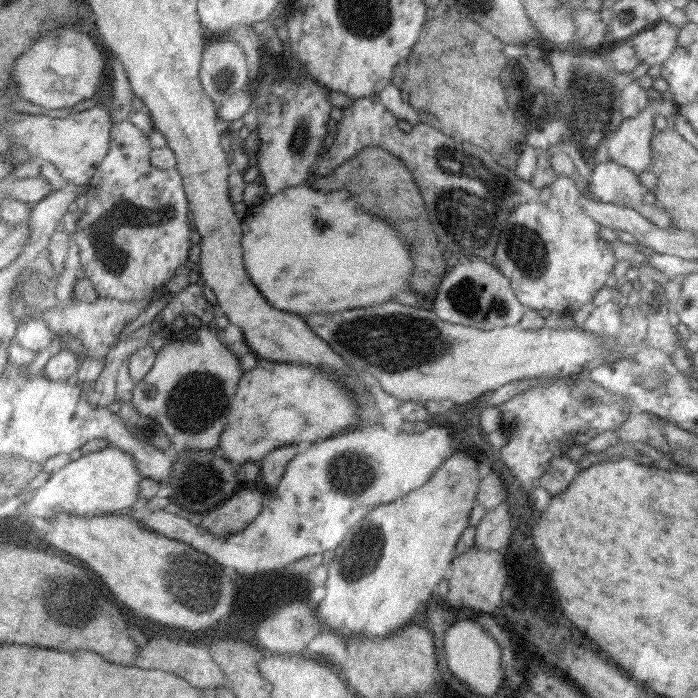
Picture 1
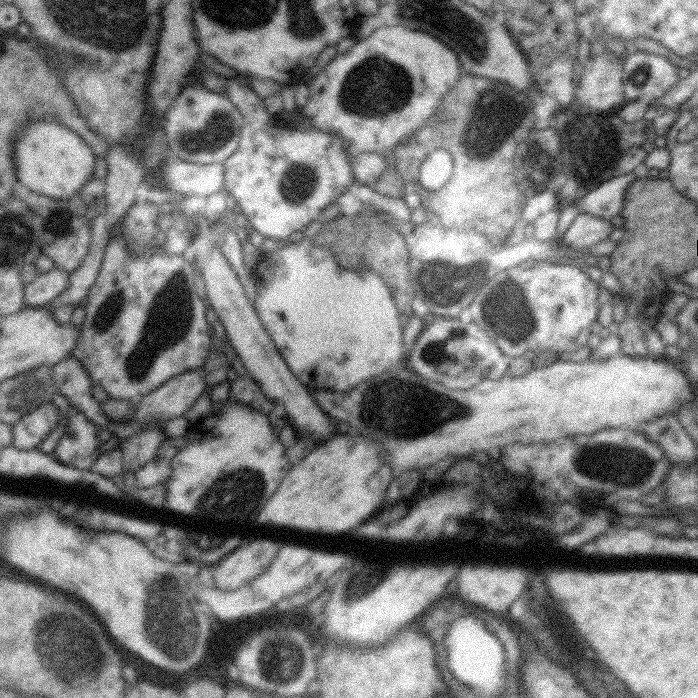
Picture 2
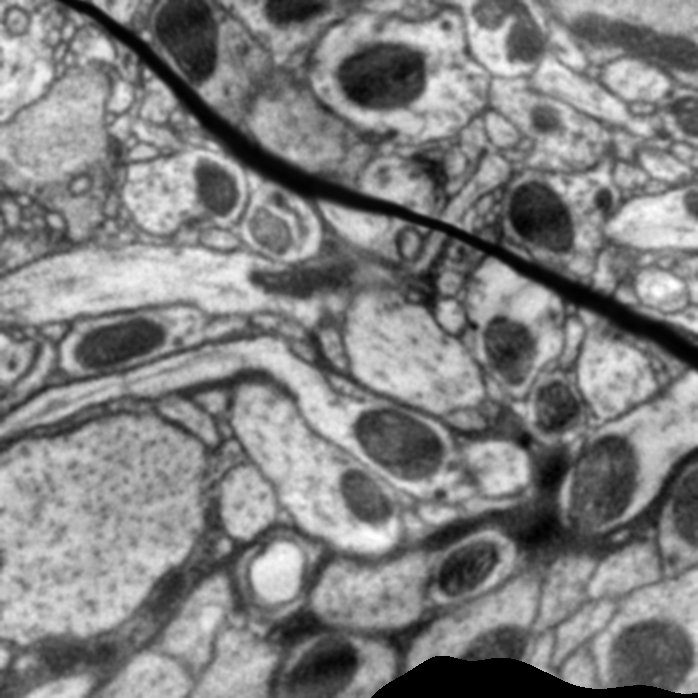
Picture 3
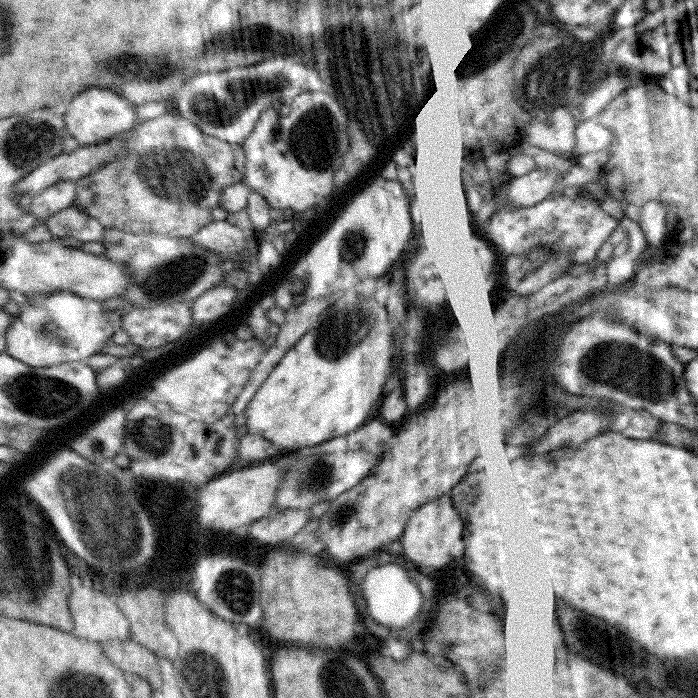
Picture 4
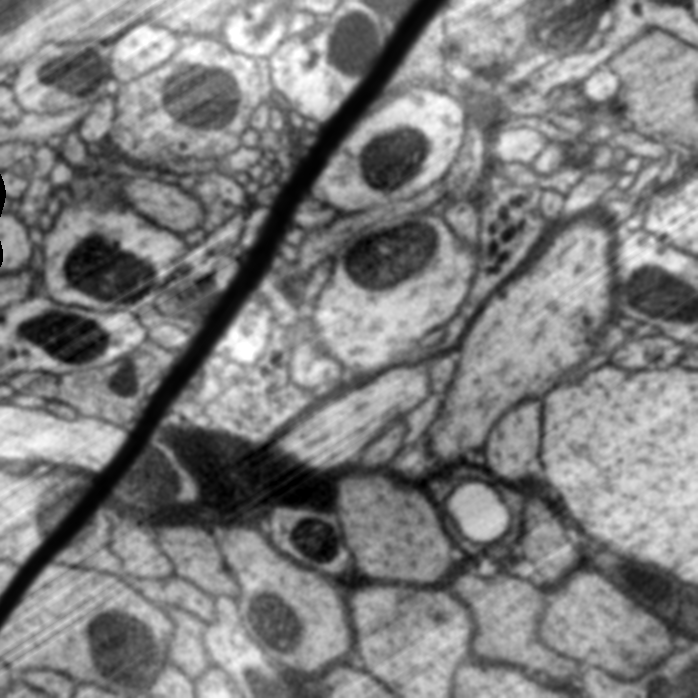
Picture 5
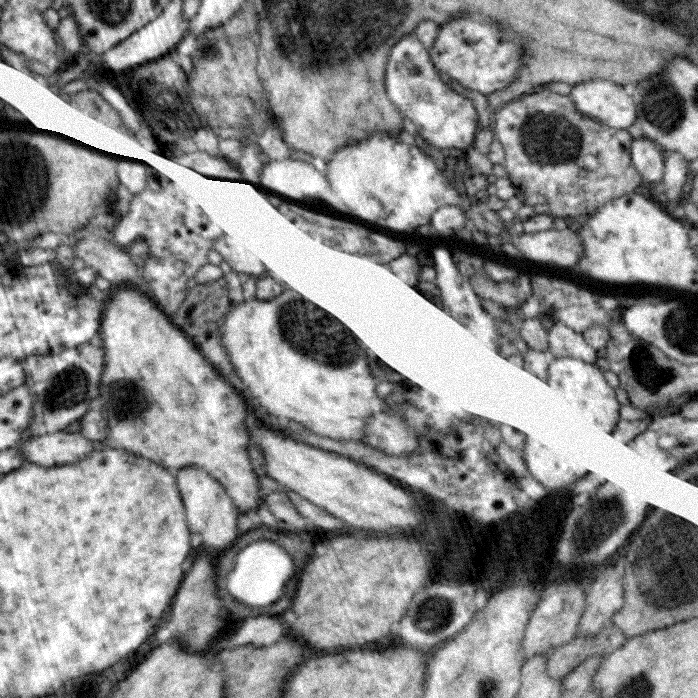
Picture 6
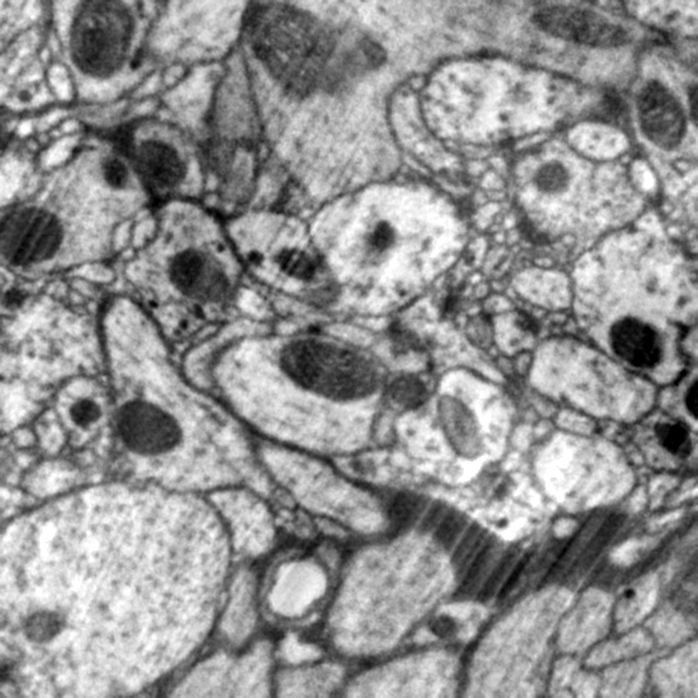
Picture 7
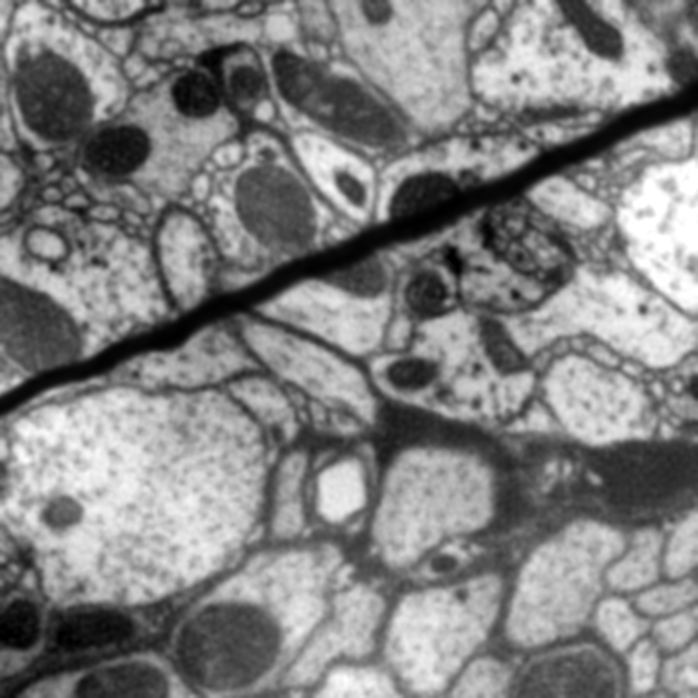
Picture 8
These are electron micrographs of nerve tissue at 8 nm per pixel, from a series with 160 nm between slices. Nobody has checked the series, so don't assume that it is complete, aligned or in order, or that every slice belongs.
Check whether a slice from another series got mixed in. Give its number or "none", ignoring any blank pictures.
none

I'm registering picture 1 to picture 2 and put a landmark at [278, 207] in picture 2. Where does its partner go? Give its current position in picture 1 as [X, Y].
[280, 146]

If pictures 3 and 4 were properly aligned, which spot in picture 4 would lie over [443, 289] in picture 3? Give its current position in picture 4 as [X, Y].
[268, 329]

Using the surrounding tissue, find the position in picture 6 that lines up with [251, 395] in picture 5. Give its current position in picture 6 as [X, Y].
[473, 476]

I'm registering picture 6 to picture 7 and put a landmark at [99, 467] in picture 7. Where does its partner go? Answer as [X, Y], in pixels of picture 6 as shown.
[73, 438]

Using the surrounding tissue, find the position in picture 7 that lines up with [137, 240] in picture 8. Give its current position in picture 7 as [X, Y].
[74, 310]

